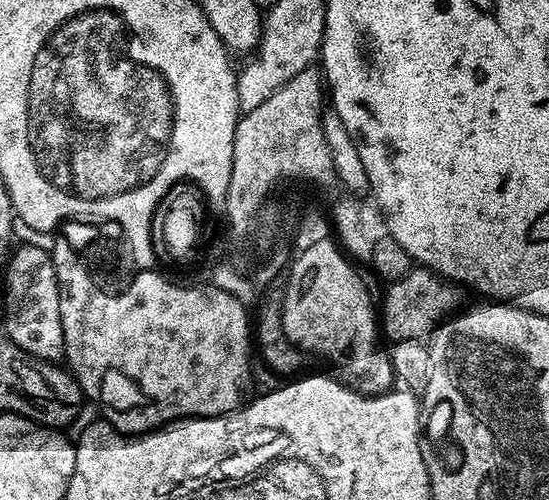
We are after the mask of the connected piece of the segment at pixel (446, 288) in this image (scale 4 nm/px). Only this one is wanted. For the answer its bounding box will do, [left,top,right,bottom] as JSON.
[383,267,461,342]

